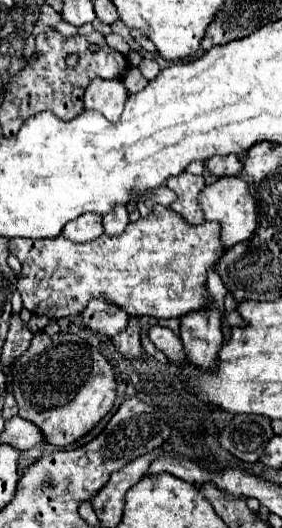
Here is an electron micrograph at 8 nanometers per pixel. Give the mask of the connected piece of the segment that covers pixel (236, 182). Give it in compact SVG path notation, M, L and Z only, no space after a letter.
M225 177L205 187L199 205L207 221L219 221L223 235L235 237L235 243L249 239L257 225L255 201L249 185L241 177Z

